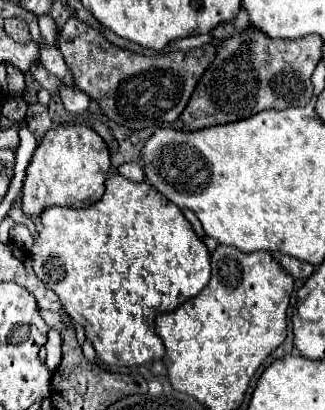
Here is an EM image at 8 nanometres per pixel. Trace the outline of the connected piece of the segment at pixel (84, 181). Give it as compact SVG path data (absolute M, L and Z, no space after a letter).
M59 124L45 132L23 180L23 212L37 218L45 208L89 208L105 192L111 154L103 138L85 124Z

